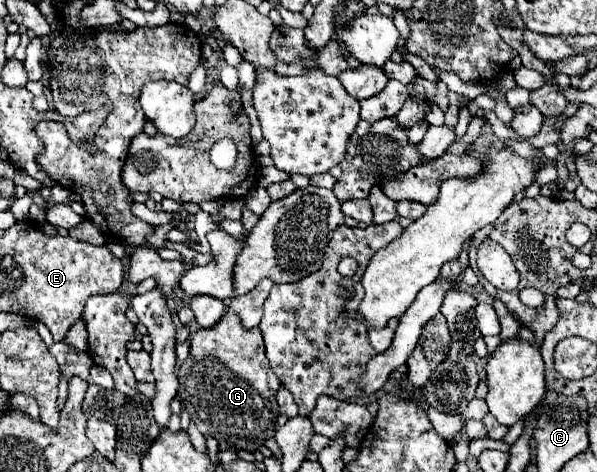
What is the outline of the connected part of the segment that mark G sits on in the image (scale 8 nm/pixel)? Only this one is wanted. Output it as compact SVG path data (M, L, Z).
M227 308L211 328L201 328L191 338L191 354L179 368L179 396L203 436L227 440L241 450L255 452L275 434L279 406L275 394L281 382L265 356L259 328L247 330L241 318Z

